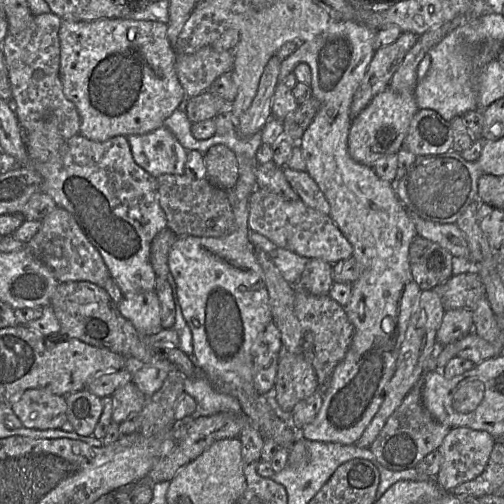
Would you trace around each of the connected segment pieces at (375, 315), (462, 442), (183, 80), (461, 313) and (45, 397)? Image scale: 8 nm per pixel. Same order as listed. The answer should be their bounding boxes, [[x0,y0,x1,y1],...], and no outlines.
[[278,20,421,445],[435,427,496,492],[176,46,234,98],[436,309,474,347],[10,389,67,429]]

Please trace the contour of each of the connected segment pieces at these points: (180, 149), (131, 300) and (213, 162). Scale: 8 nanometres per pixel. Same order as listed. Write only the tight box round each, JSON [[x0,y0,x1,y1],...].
[[127,126,187,177],[116,290,163,336],[203,144,238,191]]

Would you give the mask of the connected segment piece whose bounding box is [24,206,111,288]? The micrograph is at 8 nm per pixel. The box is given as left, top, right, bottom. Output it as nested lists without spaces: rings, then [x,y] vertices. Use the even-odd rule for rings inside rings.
[[[58,206],[41,220],[40,229],[24,247],[51,270],[59,283],[87,281],[104,288],[111,278],[103,258],[74,217]]]

